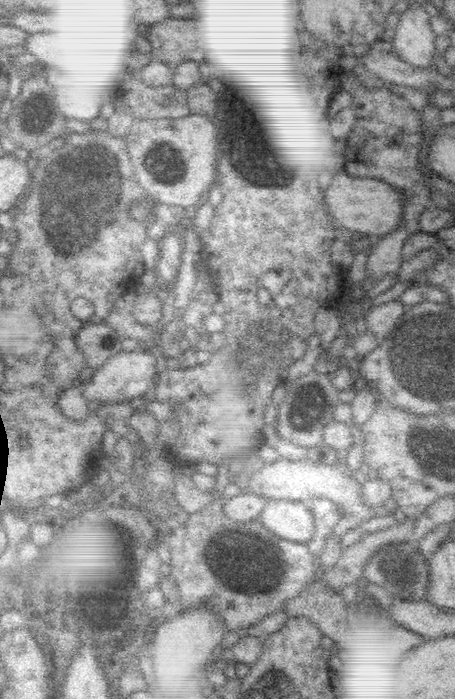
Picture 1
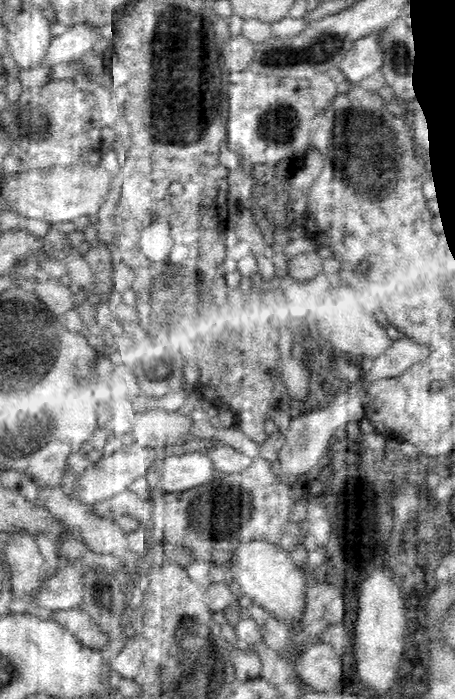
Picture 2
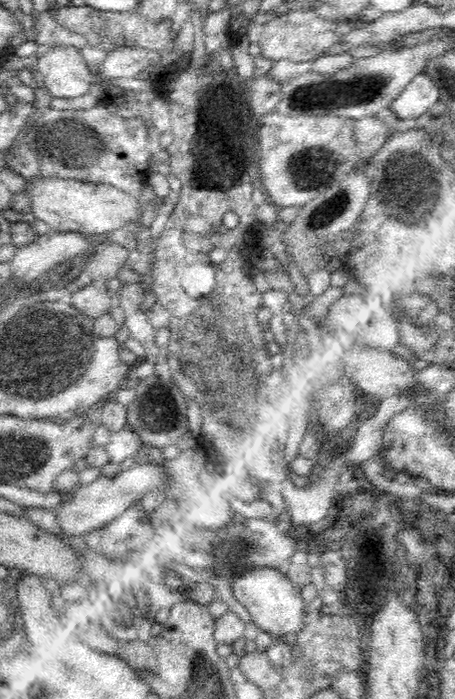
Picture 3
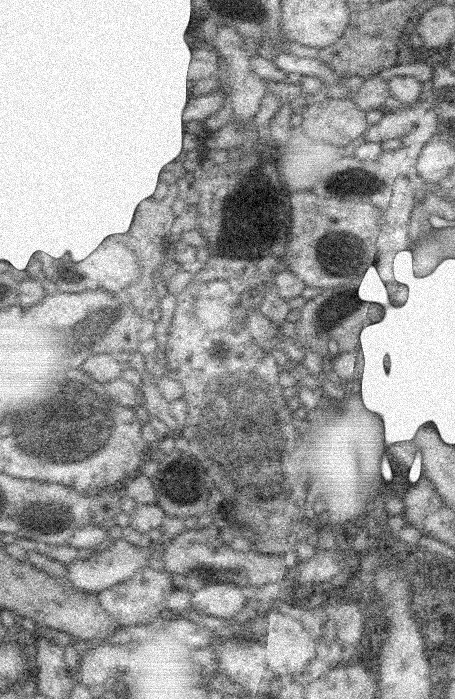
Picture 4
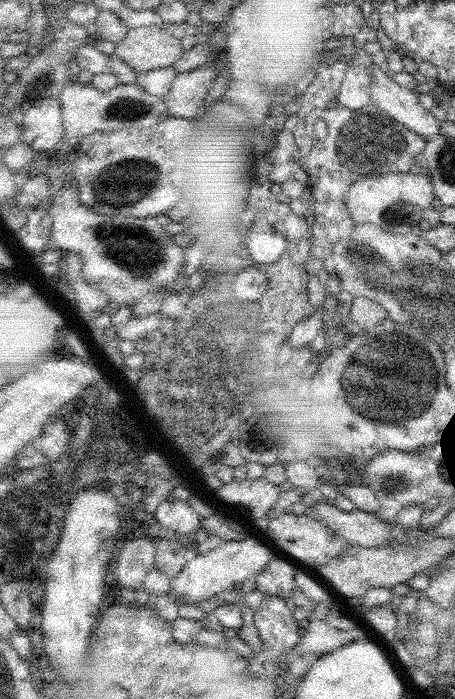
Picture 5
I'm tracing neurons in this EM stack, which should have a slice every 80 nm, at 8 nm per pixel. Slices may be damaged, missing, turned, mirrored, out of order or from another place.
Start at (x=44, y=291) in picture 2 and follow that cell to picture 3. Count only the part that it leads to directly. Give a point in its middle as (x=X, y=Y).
(x=90, y=300)

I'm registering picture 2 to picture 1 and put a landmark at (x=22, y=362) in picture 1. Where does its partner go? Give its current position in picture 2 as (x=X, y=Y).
(x=440, y=307)

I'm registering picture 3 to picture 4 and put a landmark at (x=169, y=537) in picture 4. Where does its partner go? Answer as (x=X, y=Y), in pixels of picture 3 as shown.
(x=147, y=471)

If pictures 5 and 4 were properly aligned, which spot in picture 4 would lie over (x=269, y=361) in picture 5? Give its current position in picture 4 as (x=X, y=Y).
(x=192, y=421)

